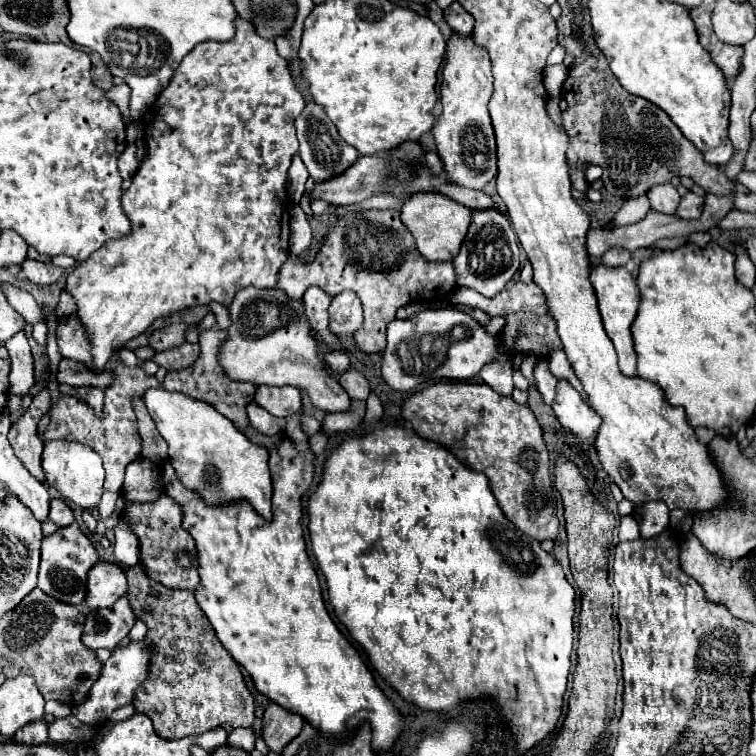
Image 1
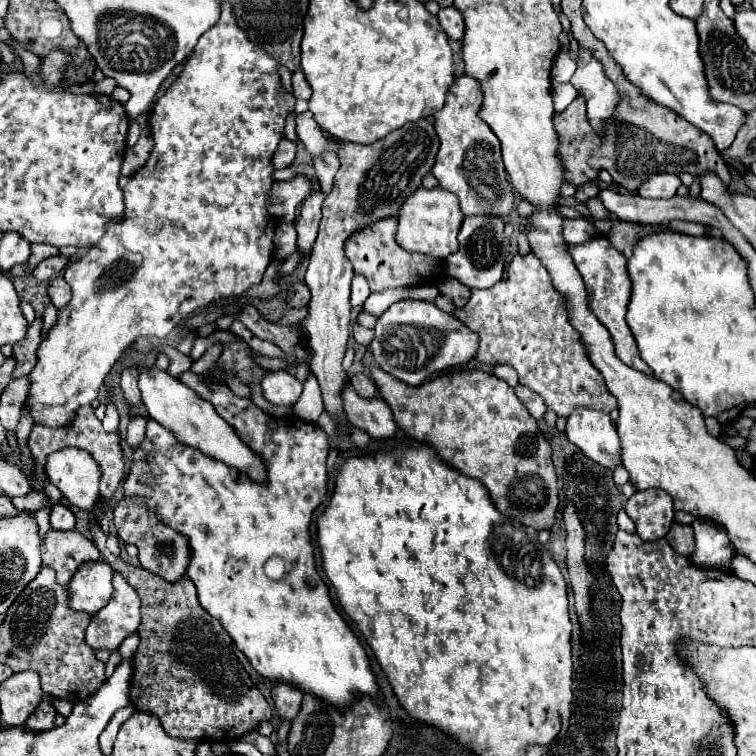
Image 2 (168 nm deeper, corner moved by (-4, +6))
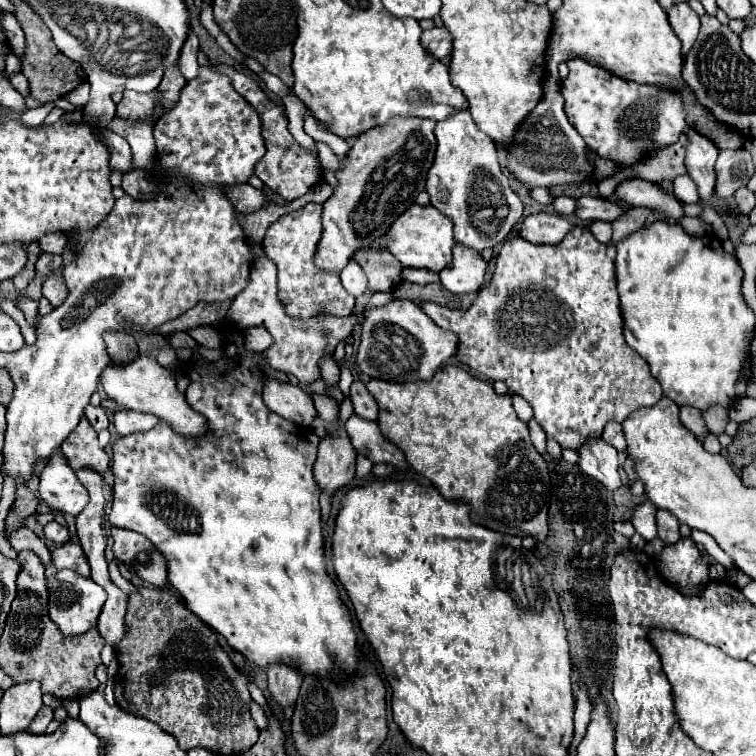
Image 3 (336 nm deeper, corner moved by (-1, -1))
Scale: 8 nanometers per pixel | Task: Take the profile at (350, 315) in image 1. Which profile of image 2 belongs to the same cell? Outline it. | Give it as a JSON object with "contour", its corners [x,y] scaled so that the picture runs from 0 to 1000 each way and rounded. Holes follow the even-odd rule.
{"contour":[[[468,362],[468,370],[466,370],[466,407],[474,407],[481,402],[481,397],[487,394],[489,384],[487,384],[487,370],[479,365],[479,362]]]}

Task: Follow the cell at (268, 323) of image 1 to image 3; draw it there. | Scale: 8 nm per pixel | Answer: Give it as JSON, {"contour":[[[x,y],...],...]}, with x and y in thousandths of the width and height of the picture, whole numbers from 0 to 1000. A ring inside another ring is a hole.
{"contour":[[[464,549],[456,560],[456,567],[464,578],[467,591],[493,612],[517,612],[528,620],[538,620],[533,599],[504,575],[499,557],[485,557],[475,549]]]}

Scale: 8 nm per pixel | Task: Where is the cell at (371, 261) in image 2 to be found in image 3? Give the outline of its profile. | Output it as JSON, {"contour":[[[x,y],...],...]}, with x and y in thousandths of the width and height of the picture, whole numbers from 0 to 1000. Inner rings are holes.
{"contour":[[[475,329],[467,340],[470,348],[478,351],[488,369],[488,385],[517,385],[530,374],[530,358],[533,351],[509,329]]]}

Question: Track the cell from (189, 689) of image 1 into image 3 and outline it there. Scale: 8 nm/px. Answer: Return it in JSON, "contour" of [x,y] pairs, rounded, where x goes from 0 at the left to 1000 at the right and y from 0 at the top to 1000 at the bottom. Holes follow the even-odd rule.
{"contour":[[[181,776],[181,782],[171,787],[165,824],[168,837],[152,856],[160,880],[152,896],[152,927],[163,940],[208,956],[234,978],[242,993],[271,988],[284,999],[313,999],[340,980],[343,964],[329,940],[335,925],[327,909],[327,896],[313,888],[298,858],[290,853],[284,835],[255,813],[234,787],[218,779]]]}

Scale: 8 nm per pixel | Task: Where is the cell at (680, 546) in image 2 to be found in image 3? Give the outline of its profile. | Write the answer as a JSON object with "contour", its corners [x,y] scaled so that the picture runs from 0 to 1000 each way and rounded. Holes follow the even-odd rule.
{"contour":[[[869,676],[869,700],[872,700],[872,713],[880,721],[890,721],[901,713],[898,708],[898,689],[885,679],[885,676]]]}

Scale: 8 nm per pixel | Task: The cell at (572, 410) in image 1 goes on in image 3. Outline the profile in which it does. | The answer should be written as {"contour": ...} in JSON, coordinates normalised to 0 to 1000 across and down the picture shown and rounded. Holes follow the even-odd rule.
{"contour":[[[779,578],[771,589],[766,589],[763,599],[771,626],[782,628],[808,649],[821,644],[821,634],[816,626],[819,599],[813,591],[800,586],[795,578]]]}

